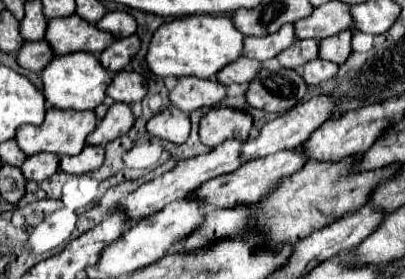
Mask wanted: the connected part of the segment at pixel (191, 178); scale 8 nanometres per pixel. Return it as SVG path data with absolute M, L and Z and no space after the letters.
M228 139L222 145L214 147L206 155L198 155L198 157L192 157L192 159L178 161L174 165L174 169L166 171L164 175L156 177L150 183L144 183L136 193L128 195L118 207L124 209L132 219L140 219L140 217L148 217L150 213L158 213L170 201L176 201L176 199L182 199L182 197L194 193L194 189L198 189L208 179L214 179L214 177L220 177L220 175L226 175L226 173L232 173L234 169L238 169L242 165L242 145L244 143L246 141L242 141L242 139Z

